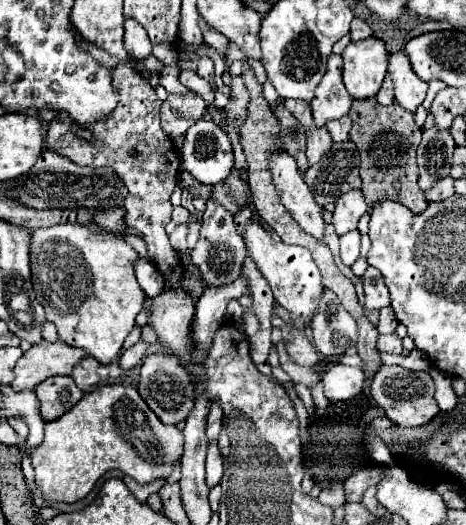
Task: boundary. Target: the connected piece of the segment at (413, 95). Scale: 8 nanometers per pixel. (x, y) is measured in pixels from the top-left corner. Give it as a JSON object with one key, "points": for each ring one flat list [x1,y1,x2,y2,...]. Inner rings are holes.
{"points":[[404,51,390,53,388,73,394,81,396,103,414,113,416,107,422,105,422,101,426,97,426,89,428,89,426,81,420,81,420,77,416,77,416,73,408,61,408,55]]}

